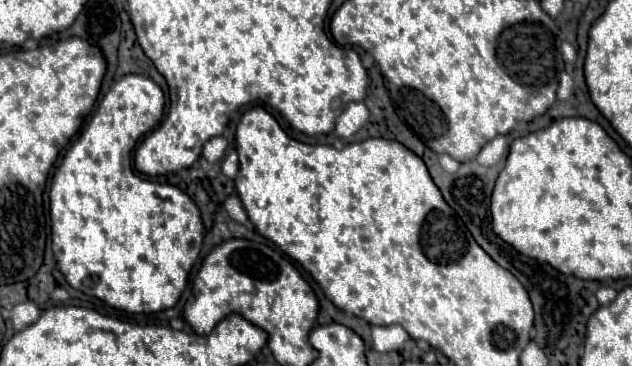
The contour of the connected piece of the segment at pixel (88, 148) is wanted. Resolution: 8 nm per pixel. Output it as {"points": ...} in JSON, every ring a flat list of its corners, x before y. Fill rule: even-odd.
{"points":[[125,75,111,85,85,129,63,155,51,179,51,247,59,271,67,283,107,305,127,313,155,313,173,307,187,275,201,251,203,223,197,205,177,187,161,185,139,177,131,165,131,153,147,131,163,117,165,97,159,85,145,75]]}

